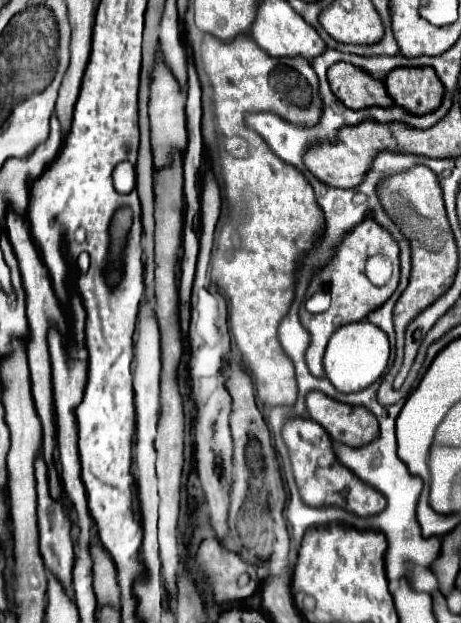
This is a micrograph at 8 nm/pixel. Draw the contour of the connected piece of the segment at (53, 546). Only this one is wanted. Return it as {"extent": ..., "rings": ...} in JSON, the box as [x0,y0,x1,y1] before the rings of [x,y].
{"extent":[36,457,74,593],"rings":[[[42,457],[36,461],[36,481],[38,481],[38,527],[40,527],[40,553],[44,559],[44,565],[50,575],[58,577],[62,581],[62,587],[66,593],[72,593],[72,569],[74,569],[74,541],[70,535],[70,517],[66,515],[64,507],[52,499],[50,485],[48,485],[48,467]]]}

